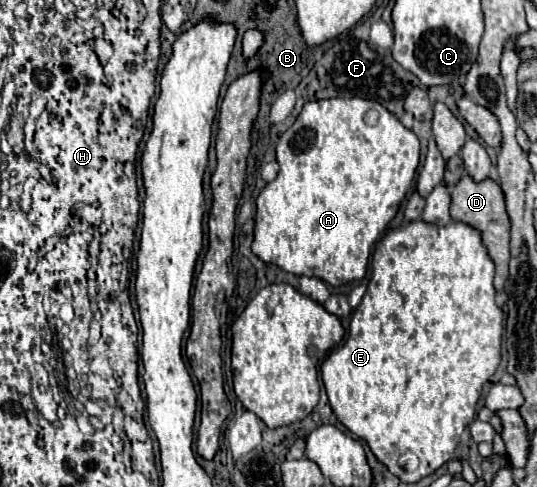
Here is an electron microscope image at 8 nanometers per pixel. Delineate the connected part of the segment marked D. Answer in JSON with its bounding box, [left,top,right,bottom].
[450,174,510,290]

